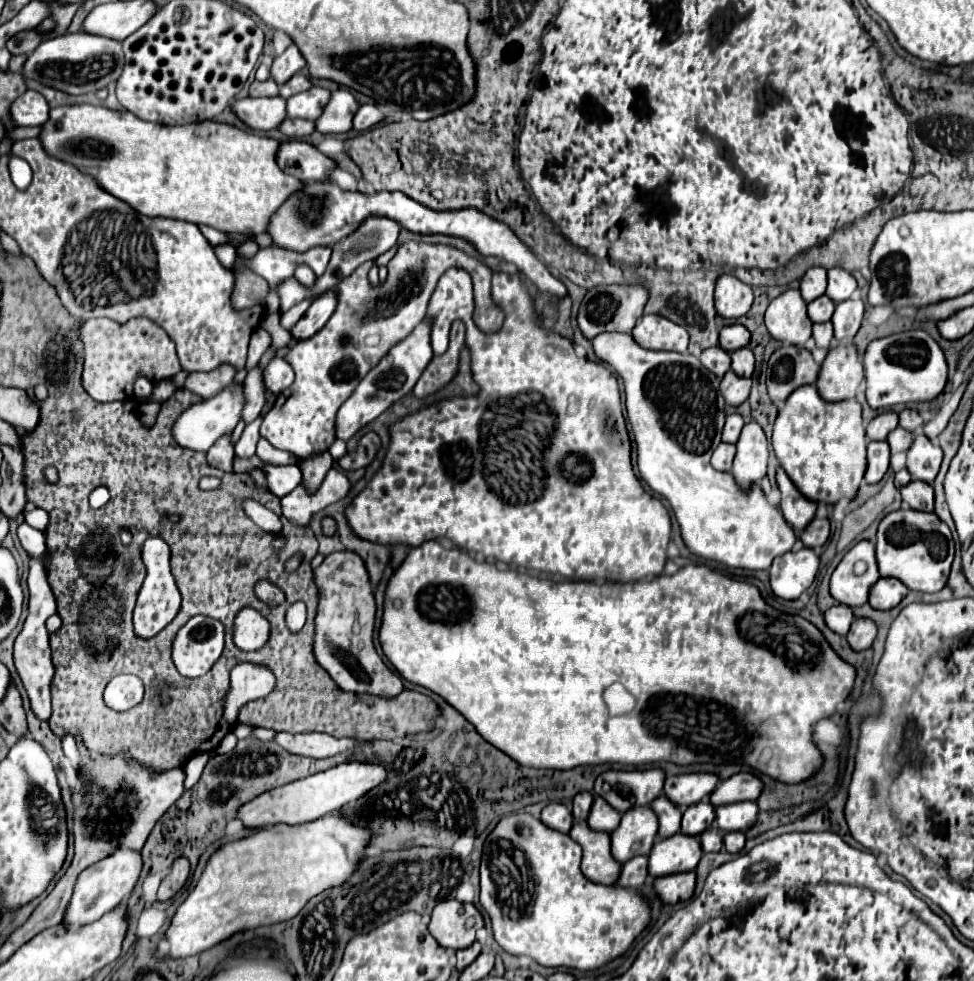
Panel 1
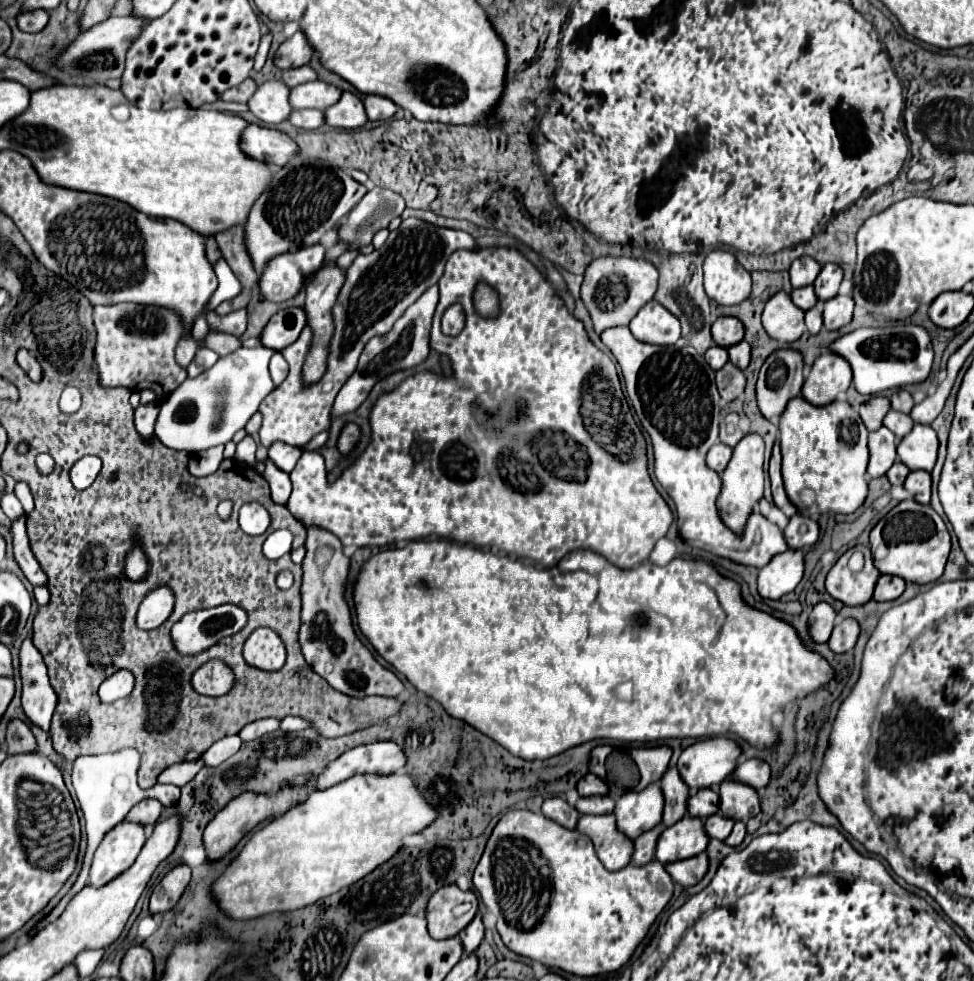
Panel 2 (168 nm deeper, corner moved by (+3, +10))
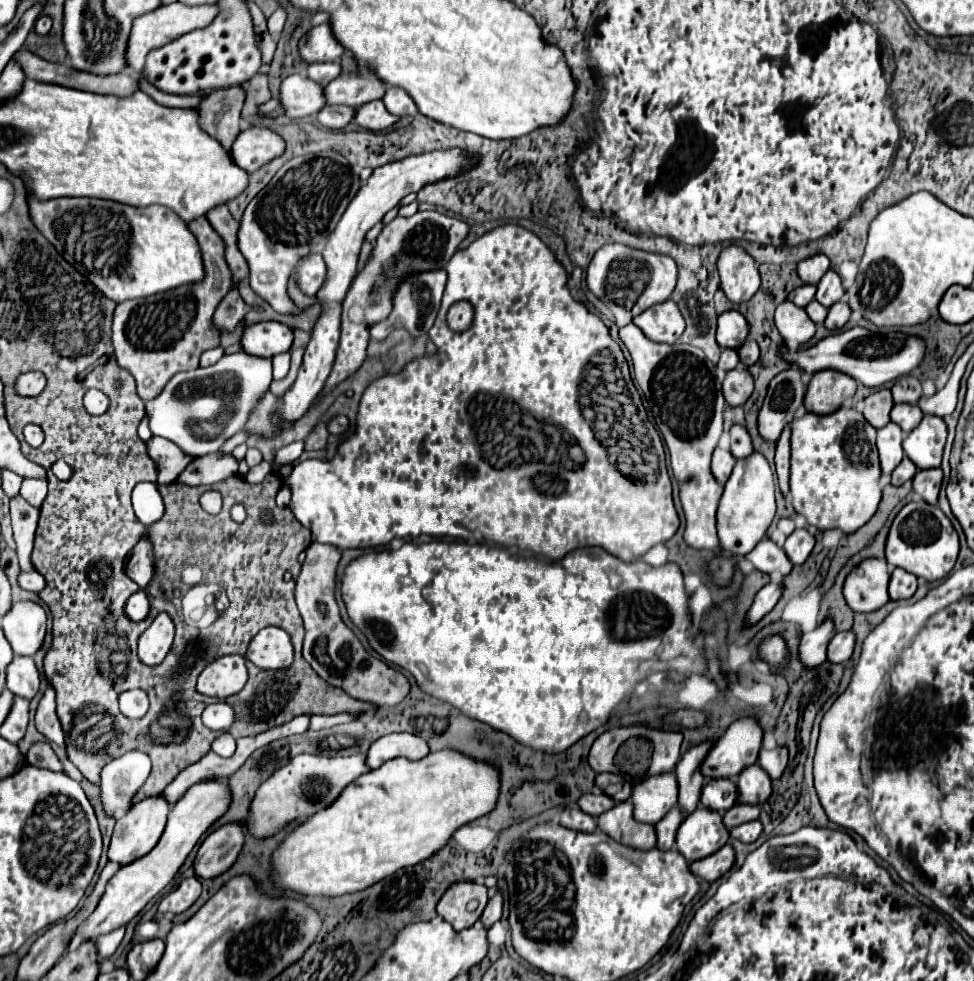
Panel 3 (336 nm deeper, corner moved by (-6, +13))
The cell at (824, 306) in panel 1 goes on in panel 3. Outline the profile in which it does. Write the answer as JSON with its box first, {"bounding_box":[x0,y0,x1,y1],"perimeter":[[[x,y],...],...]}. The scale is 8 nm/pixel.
{"bounding_box":[786,285,816,307],"perimeter":[[[802,285],[802,287],[794,289],[786,299],[792,301],[794,305],[798,305],[798,307],[806,307],[814,299],[814,293],[816,293],[814,285]]]}

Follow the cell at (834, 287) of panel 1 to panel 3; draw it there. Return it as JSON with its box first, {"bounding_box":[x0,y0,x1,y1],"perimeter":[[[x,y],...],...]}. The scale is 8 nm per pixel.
{"bounding_box":[816,269,844,309],"perimeter":[[[830,269],[824,273],[824,277],[820,279],[820,283],[816,285],[816,301],[820,305],[824,305],[826,309],[832,307],[834,303],[838,303],[844,297],[844,287],[840,283],[840,277]]]}

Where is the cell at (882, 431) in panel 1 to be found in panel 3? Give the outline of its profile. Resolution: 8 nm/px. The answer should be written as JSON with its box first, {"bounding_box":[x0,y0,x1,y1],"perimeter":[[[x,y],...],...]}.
{"bounding_box":[862,389,894,429],"perimeter":[[[880,389],[864,399],[862,415],[874,429],[880,429],[880,427],[890,423],[892,405],[894,405],[894,401],[890,395],[890,389]]]}

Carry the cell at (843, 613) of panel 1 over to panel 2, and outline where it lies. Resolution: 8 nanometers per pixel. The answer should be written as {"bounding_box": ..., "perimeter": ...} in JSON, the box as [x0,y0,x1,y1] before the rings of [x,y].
{"bounding_box":[809,602,837,642],"perimeter":[[[819,602],[817,606],[813,606],[813,610],[809,614],[809,632],[815,638],[815,642],[829,640],[833,626],[835,626],[835,618],[837,618],[837,612],[833,610],[831,604]]]}

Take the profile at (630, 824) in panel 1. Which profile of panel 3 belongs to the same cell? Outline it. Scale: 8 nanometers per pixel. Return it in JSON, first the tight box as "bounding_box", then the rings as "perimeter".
{"bounding_box":[632,771,678,825],"perimeter":[[[670,771],[662,773],[660,777],[648,777],[648,781],[634,785],[632,803],[636,821],[656,825],[668,813],[668,809],[678,803],[676,775]]]}

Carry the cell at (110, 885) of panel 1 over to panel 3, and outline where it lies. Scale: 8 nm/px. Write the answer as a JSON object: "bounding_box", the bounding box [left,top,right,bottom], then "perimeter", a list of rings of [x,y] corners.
{"bounding_box":[108,795,170,865],"perimeter":[[[162,795],[146,797],[146,799],[138,801],[136,805],[132,805],[132,809],[114,827],[112,843],[108,849],[108,859],[120,861],[120,865],[128,865],[128,863],[144,857],[146,853],[150,853],[156,847],[156,843],[158,843],[158,839],[166,827],[168,813],[170,813],[170,803]]]}

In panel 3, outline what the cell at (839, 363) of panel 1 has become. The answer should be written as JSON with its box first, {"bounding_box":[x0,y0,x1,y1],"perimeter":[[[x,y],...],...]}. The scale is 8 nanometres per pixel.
{"bounding_box":[804,369,856,415],"perimeter":[[[826,369],[824,373],[818,373],[812,377],[806,389],[804,407],[808,413],[816,415],[828,415],[844,405],[846,399],[854,397],[856,393],[856,381],[852,381],[848,375],[832,373]]]}

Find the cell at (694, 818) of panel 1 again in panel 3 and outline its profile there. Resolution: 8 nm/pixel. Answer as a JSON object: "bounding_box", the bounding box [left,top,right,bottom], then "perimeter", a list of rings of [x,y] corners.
{"bounding_box":[700,779,738,813],"perimeter":[[[728,779],[708,781],[704,785],[702,797],[700,797],[704,807],[708,807],[712,811],[718,811],[718,813],[724,813],[730,807],[734,807],[736,799],[738,799],[738,787],[736,787],[736,783],[732,783]]]}

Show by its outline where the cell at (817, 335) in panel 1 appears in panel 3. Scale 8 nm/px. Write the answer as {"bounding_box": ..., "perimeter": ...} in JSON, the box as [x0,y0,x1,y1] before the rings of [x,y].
{"bounding_box":[806,301,826,323],"perimeter":[[[810,301],[808,305],[806,305],[806,313],[808,313],[808,317],[814,321],[814,323],[822,323],[824,319],[826,319],[826,309],[818,303],[818,301]]]}

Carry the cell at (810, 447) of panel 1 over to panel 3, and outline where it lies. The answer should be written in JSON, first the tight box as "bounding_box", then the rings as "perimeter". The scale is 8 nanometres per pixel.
{"bounding_box":[790,407,882,533],"perimeter":[[[840,407],[830,415],[806,413],[802,419],[792,421],[792,467],[790,467],[790,497],[796,513],[810,519],[810,525],[820,531],[842,529],[844,533],[858,531],[876,513],[882,487],[880,487],[880,461],[876,449],[876,429],[852,407]]]}

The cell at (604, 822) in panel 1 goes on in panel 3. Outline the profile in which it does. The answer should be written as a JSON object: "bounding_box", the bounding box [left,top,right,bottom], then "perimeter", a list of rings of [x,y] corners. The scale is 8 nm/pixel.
{"bounding_box":[578,793,614,817],"perimeter":[[[586,793],[578,799],[578,805],[584,813],[592,815],[592,817],[598,817],[600,813],[604,813],[606,809],[612,809],[614,807],[614,801],[604,795],[604,793]]]}

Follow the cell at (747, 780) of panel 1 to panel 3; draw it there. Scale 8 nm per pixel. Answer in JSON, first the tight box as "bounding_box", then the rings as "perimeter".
{"bounding_box":[758,747,788,779],"perimeter":[[[776,747],[776,749],[772,749],[772,751],[762,749],[762,751],[760,751],[760,757],[758,757],[758,763],[760,763],[760,767],[762,767],[772,779],[778,779],[778,777],[782,775],[782,771],[786,769],[788,749],[786,749],[786,747]]]}

